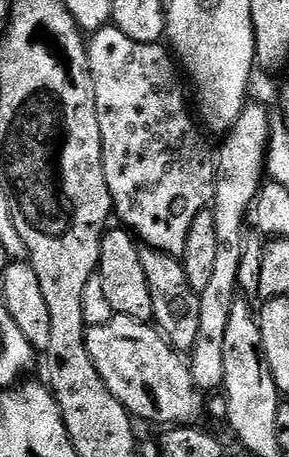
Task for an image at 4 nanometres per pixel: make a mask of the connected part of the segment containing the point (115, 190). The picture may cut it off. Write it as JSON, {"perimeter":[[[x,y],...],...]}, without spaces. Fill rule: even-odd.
{"perimeter":[[[113,26],[100,28],[89,37],[86,57],[90,59],[96,118],[100,122],[104,178],[114,203],[113,215],[117,219],[119,216],[123,220],[119,221],[145,247],[154,248],[169,256],[181,257],[192,218],[207,211],[214,199],[216,164],[212,152],[206,149],[206,144],[198,133],[199,125],[192,115],[179,65],[169,47],[161,43],[132,42],[128,34]]]}

